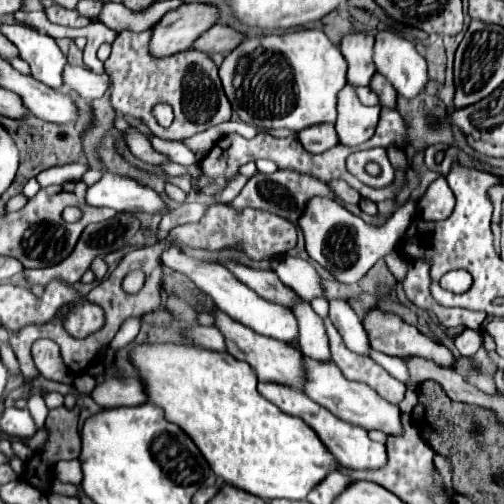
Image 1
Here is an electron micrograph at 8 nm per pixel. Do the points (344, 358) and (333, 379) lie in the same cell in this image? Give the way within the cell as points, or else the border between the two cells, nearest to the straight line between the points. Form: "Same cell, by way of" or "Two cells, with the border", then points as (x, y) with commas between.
Two cells, with the border (331, 360), (340, 368), (344, 377), (369, 385), (386, 401), (397, 404)

